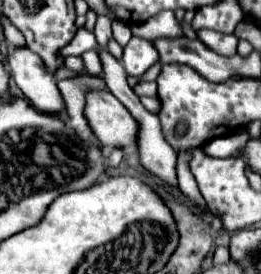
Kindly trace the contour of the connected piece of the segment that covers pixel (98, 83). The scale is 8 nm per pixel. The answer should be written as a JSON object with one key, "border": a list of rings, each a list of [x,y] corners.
{"border":[[[79,76],[79,78],[59,82],[59,90],[61,90],[61,96],[63,96],[65,106],[67,106],[69,122],[79,132],[81,138],[91,136],[91,128],[83,116],[83,108],[85,108],[85,92],[93,86],[95,89],[108,91],[105,81],[101,78],[95,78],[95,76]]]}

